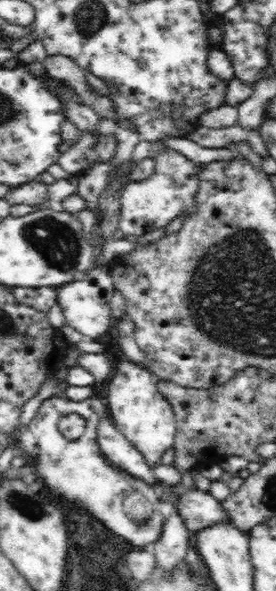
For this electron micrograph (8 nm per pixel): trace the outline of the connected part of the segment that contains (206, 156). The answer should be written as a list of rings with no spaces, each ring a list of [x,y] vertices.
[[[166,137],[162,139],[170,149],[178,151],[194,164],[205,165],[212,161],[228,161],[235,156],[235,152],[228,147],[205,148],[187,138]]]

